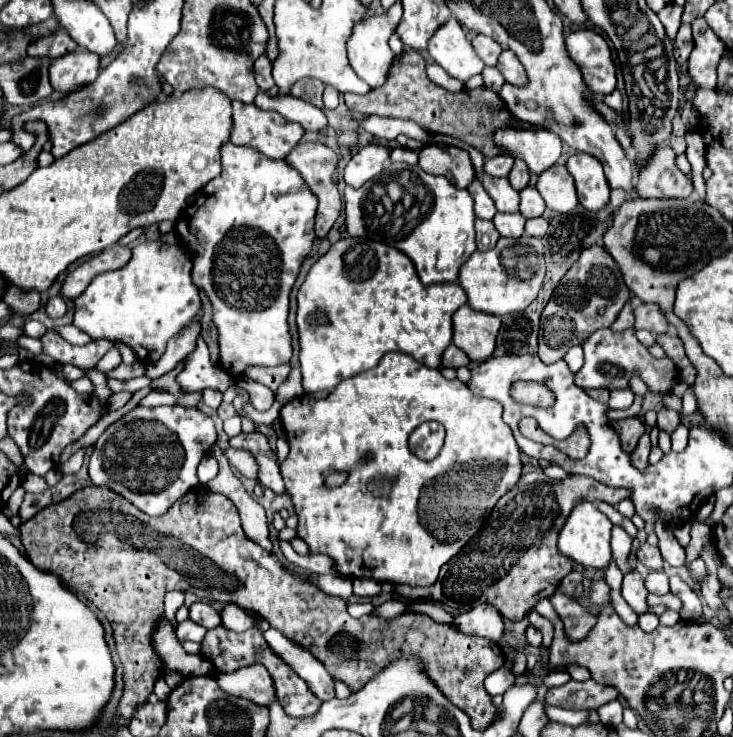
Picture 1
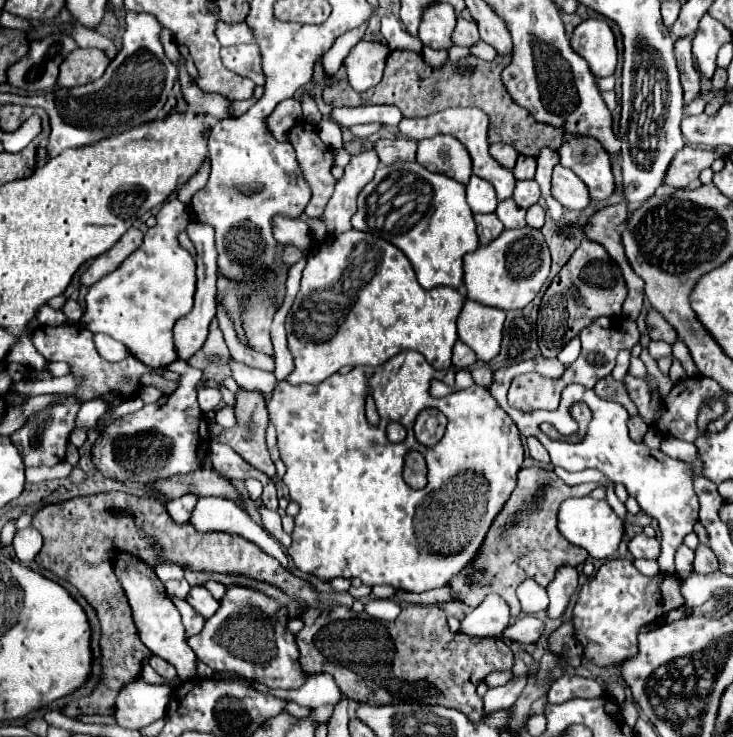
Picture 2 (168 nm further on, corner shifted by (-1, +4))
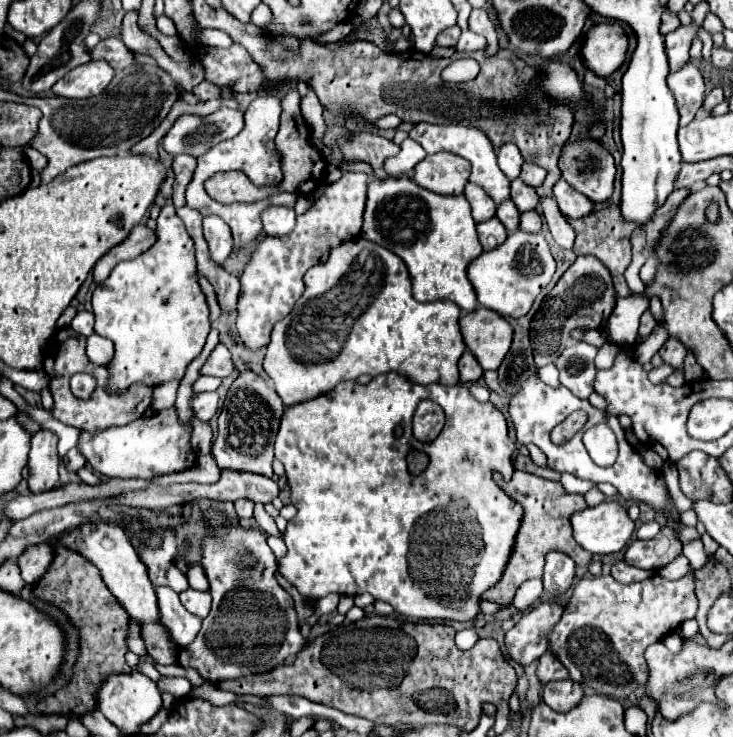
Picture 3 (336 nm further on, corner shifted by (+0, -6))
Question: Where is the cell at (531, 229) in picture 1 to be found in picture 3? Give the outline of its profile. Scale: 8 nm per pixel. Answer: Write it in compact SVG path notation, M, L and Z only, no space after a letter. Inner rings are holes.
M536 210L522 212L518 228L524 230L524 232L540 232L540 228L542 228L542 216Z

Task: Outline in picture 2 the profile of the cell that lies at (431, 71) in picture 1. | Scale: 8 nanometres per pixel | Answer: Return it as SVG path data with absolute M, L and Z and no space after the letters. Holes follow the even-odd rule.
M423 46L423 58L431 68L441 68L447 64L447 52L445 50L433 50L429 46Z

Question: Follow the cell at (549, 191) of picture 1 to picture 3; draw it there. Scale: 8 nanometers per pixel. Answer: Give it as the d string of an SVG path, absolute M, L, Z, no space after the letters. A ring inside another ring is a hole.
M566 180L556 182L554 196L556 196L560 212L568 218L584 218L594 212L594 202L586 200L586 196L582 196L580 192L574 192L574 188L566 184Z

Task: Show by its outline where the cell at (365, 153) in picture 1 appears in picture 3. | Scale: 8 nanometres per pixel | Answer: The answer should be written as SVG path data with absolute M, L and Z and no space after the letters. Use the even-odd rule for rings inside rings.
M344 172L342 178L334 184L328 184L322 192L322 196L316 198L316 202L310 206L310 210L302 216L296 218L296 228L286 234L286 236L268 236L258 242L256 250L250 256L250 262L246 264L242 276L240 276L240 296L238 296L238 320L236 320L236 330L242 340L242 344L248 350L260 350L270 342L270 332L274 324L290 314L294 308L296 300L304 292L304 280L302 276L306 274L308 268L312 268L318 262L324 262L326 256L332 252L332 248L356 238L362 230L362 214L366 206L366 186L368 186L368 176L366 174L356 174L356 172Z

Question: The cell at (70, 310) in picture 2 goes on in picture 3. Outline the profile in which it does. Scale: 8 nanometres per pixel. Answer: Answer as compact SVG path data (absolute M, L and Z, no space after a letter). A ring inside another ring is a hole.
M82 310L82 312L78 312L78 314L74 316L74 320L72 320L70 326L72 326L78 334L82 334L82 336L92 336L92 334L94 334L94 314Z

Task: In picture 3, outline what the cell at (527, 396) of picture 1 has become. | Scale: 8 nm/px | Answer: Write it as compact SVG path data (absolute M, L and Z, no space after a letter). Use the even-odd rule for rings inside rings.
M586 342L568 344L566 350L554 362L560 370L562 386L574 392L578 398L588 398L594 392L594 356L598 348Z

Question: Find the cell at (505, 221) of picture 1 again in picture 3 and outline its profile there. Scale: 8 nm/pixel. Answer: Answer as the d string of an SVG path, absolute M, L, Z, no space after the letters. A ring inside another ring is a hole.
M508 198L508 200L504 200L500 206L498 206L498 210L496 210L496 216L500 218L500 222L510 230L510 232L514 232L514 230L518 230L518 222L520 222L520 212L518 212L518 208L516 208L516 204Z

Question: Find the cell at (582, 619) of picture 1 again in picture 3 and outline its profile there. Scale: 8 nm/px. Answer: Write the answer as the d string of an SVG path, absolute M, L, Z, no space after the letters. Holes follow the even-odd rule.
M546 652L540 660L538 660L538 670L536 670L536 676L540 680L540 684L548 684L552 680L566 680L568 678L568 672L566 668L554 658L552 652Z

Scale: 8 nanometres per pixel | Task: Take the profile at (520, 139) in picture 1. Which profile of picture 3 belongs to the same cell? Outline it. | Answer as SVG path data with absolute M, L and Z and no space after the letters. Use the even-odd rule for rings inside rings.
M542 198L540 208L542 208L542 214L548 222L548 228L554 236L556 244L566 250L572 250L574 248L574 230L568 224L568 220L562 216L562 212L558 210L558 204L552 198Z

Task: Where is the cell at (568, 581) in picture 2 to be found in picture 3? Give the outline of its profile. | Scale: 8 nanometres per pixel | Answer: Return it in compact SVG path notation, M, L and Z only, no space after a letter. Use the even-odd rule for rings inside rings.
M552 550L546 554L546 566L544 566L544 590L550 594L564 594L576 576L576 566L570 556L564 552Z

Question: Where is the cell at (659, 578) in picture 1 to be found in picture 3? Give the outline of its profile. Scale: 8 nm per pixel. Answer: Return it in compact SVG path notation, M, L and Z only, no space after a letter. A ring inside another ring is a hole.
M624 560L614 564L612 566L612 576L618 580L618 582L624 582L624 584L630 584L630 582L638 582L638 580L644 580L646 576L650 576L650 572L646 570L638 570L630 564L626 564Z

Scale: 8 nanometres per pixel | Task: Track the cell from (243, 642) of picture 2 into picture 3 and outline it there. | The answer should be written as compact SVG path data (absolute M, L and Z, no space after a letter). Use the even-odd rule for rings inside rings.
M216 508L204 510L202 516L204 516L204 526L208 530L208 536L202 542L200 564L206 572L208 582L210 582L212 610L202 620L202 630L198 632L194 642L178 650L178 664L182 668L188 668L188 666L196 668L200 672L200 676L208 682L210 680L220 682L220 680L226 680L226 678L238 678L238 676L246 676L246 674L272 670L274 666L284 662L286 656L296 656L304 646L304 638L302 638L300 628L298 628L298 614L296 614L296 608L294 608L294 600L274 578L276 556L272 554L272 550L266 544L268 536L260 528L240 526L238 520L234 520L232 516L228 516L228 514L224 514ZM234 546L236 546L236 552L246 548L246 550L258 554L258 568L246 570L246 572L234 568L234 564L230 562L230 556L234 554L234 550L232 550Z

